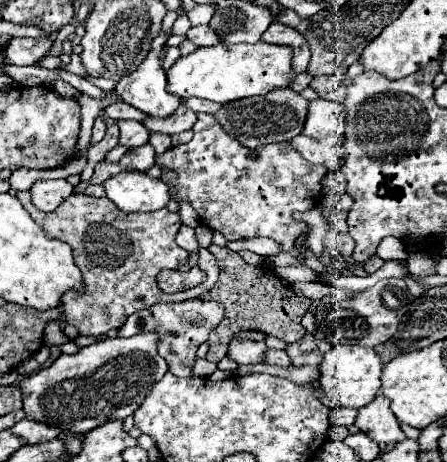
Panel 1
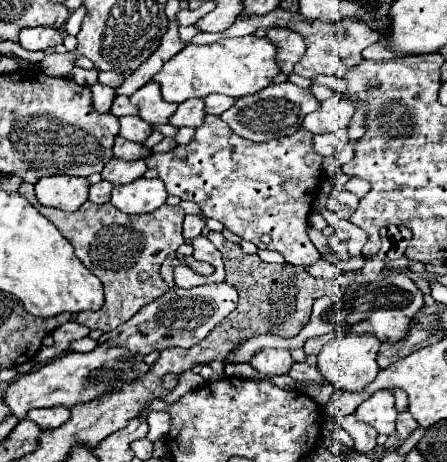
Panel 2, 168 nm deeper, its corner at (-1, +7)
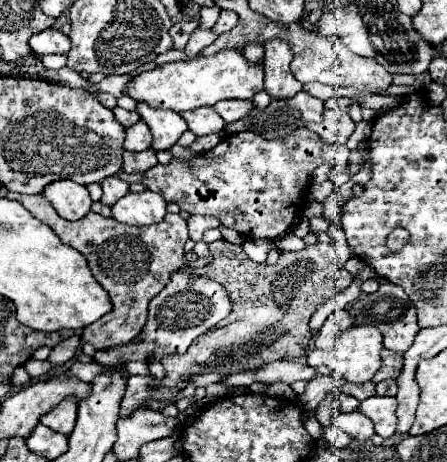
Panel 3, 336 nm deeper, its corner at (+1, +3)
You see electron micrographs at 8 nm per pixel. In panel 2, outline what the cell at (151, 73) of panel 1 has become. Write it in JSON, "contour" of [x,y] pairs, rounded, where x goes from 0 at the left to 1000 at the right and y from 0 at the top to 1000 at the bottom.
{"contour":[[[333,177],[320,190],[311,190],[298,208],[293,208],[293,225],[311,234],[311,251],[342,268],[342,273],[365,273],[378,268],[378,255],[391,247],[396,225],[374,225],[360,212],[356,199],[356,182]]]}

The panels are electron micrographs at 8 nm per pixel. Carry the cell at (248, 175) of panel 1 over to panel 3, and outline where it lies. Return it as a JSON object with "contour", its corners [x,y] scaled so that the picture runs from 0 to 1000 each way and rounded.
{"contour":[[[664,277],[624,303],[535,286],[508,294],[468,329],[436,333],[432,346],[387,342],[378,355],[351,355],[306,381],[271,372],[271,385],[324,398],[333,411],[360,420],[369,437],[396,437],[423,463],[481,468],[499,489],[553,515],[620,519],[651,498],[664,459],[687,442],[696,372],[723,355],[718,316],[723,303],[691,277]]]}

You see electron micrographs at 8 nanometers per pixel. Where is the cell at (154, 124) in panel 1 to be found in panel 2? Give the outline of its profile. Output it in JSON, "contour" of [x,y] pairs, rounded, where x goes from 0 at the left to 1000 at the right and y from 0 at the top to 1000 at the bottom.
{"contour":[[[414,216],[400,225],[391,251],[383,251],[387,273],[432,273],[445,277],[459,260],[459,221],[454,216]]]}

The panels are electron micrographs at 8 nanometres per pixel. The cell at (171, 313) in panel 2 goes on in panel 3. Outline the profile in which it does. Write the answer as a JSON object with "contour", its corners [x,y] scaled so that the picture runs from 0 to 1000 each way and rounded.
{"contour":[[[396,584],[383,593],[378,615],[333,654],[333,688],[320,714],[311,719],[306,736],[239,758],[217,758],[208,766],[208,779],[230,792],[262,792],[298,779],[315,779],[333,788],[360,779],[374,766],[409,766],[436,732],[454,727],[463,714],[481,710],[503,684],[512,684],[517,667],[521,662],[512,636],[503,632],[503,623],[494,623],[494,615],[459,597],[432,606],[418,589]]]}

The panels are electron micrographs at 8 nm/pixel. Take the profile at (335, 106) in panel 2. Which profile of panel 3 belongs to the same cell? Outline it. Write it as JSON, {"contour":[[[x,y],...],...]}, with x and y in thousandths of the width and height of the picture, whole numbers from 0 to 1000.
{"contour":[[[727,238],[723,260],[687,268],[687,277],[714,290],[732,312],[772,312],[794,281],[794,264],[767,238]]]}

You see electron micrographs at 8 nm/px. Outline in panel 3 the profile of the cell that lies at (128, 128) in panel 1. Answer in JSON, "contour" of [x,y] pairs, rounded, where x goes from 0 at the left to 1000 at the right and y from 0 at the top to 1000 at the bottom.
{"contour":[[[320,260],[302,264],[298,273],[289,273],[280,281],[280,325],[293,325],[293,329],[315,329],[315,325],[329,325],[338,320],[342,312],[342,294],[329,277],[329,268]]]}

